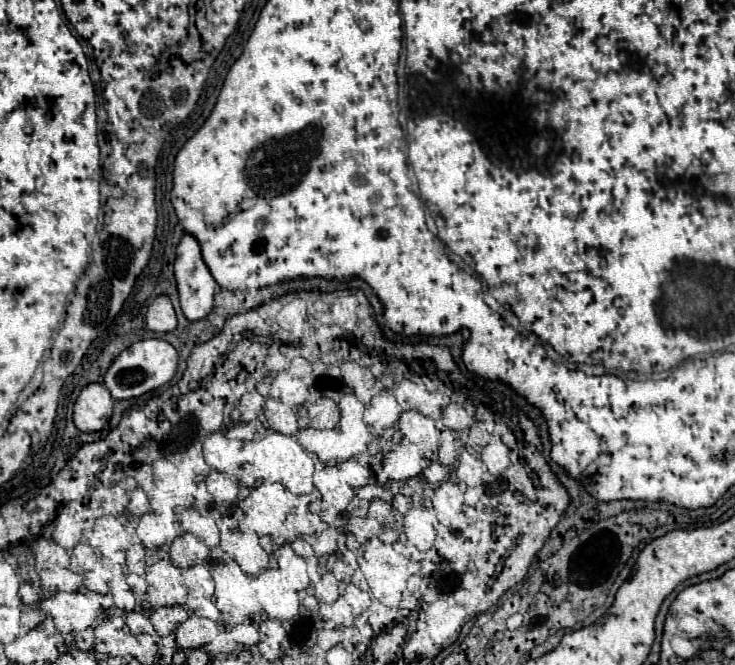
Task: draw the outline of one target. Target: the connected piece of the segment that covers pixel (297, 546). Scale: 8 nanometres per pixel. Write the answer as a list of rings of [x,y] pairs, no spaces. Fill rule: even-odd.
[[[300,538],[290,543],[293,551],[301,558],[309,558],[311,554],[315,554],[312,546],[308,545],[306,542],[304,538]]]

